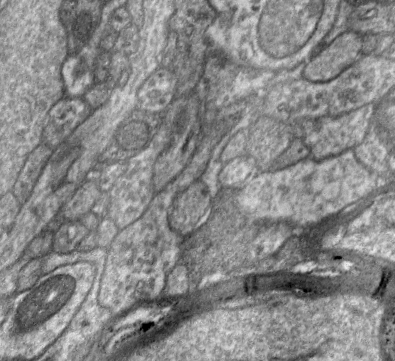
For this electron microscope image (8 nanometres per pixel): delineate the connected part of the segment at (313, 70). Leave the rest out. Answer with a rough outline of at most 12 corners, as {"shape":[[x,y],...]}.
{"shape":[[348,30],[310,59],[303,77],[328,82],[362,55]]}

